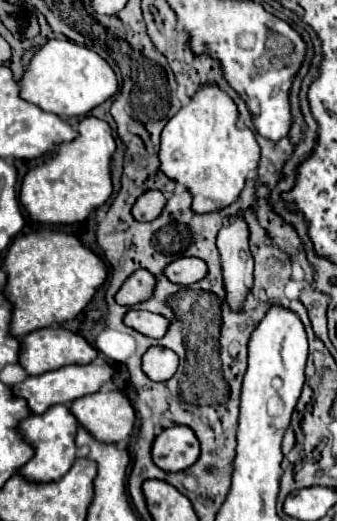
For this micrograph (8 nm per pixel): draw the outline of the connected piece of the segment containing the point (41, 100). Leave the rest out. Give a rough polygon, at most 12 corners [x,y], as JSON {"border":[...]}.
{"border":[[71,40],[27,64],[21,98],[85,116],[117,92],[113,68]]}

